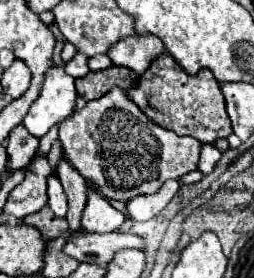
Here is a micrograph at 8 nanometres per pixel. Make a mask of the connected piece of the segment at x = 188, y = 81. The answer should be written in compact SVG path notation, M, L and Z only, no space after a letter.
M171 55L157 57L139 77L139 85L129 89L129 97L153 123L181 137L189 135L199 143L215 143L217 139L227 139L233 133L229 115L225 111L225 97L219 91L219 83L211 71L201 69L199 75L187 75Z

